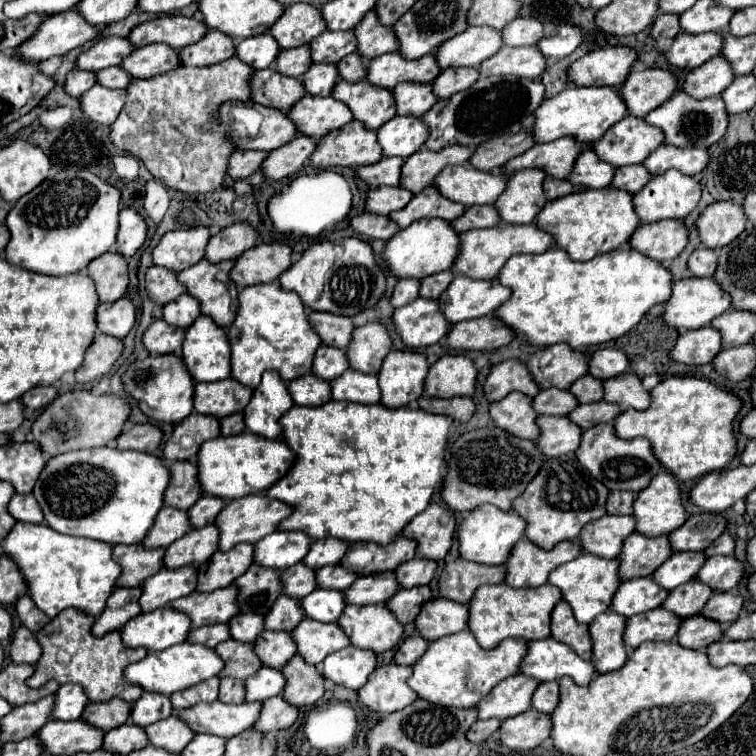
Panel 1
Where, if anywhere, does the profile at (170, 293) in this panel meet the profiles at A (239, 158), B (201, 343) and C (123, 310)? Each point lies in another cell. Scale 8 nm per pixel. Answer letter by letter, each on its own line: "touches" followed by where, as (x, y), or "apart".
A: apart
B: apart
C: apart

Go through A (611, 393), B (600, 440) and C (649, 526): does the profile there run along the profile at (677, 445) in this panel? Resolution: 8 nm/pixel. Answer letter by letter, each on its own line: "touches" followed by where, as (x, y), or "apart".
A: touches (640, 409)
B: touches (641, 437)
C: touches (672, 474)

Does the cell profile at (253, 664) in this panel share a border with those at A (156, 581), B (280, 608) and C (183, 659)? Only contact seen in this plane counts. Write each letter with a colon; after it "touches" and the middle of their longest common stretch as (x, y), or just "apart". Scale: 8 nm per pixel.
A: apart
B: apart
C: touches (222, 660)

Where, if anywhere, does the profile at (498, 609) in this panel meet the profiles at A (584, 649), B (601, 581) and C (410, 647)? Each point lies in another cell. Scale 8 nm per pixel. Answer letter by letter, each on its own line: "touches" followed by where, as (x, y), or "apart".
A: touches (550, 616)
B: touches (556, 587)
C: apart

